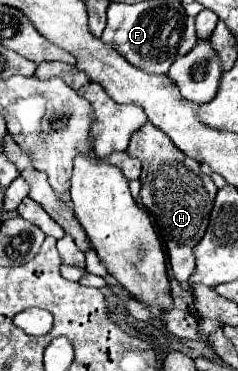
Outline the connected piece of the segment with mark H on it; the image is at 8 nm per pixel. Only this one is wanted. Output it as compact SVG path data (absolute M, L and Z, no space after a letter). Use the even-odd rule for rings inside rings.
M145 123L141 129L137 129L131 137L131 143L127 147L127 155L135 155L141 165L141 205L151 213L157 235L163 237L167 245L167 255L171 269L175 273L175 279L181 283L183 289L191 291L189 277L195 269L195 257L193 257L193 245L201 241L207 223L209 213L213 209L213 201L217 195L217 187L211 181L211 177L203 175L197 161L189 159L185 153L175 149L171 141L167 141L167 135L161 133L153 123Z

